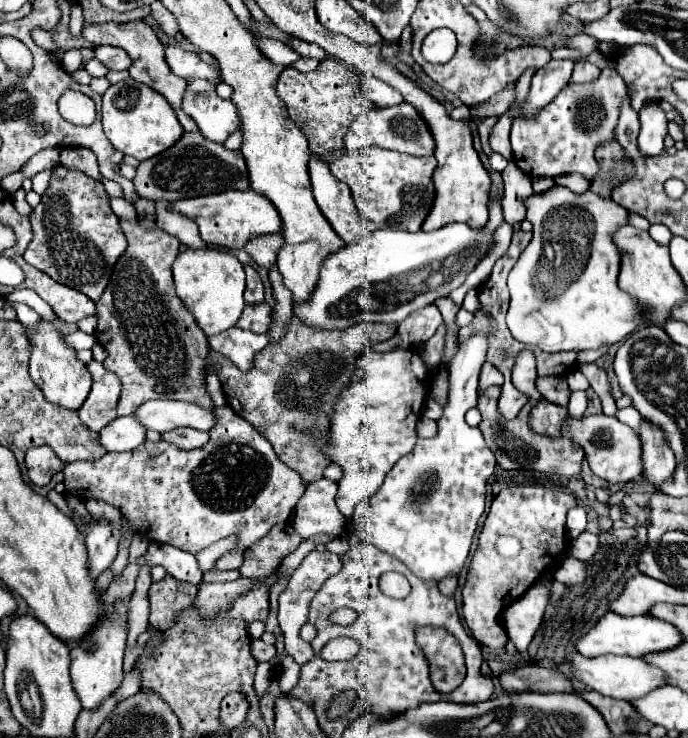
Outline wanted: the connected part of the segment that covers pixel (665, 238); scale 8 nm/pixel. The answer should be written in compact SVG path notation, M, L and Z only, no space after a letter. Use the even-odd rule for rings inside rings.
M653 224L653 226L649 228L649 234L651 234L651 238L653 238L657 244L667 246L667 244L671 242L671 232L669 232L669 228L663 226L663 224Z

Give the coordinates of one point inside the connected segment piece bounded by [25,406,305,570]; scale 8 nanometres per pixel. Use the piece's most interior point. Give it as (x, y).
(236, 484)

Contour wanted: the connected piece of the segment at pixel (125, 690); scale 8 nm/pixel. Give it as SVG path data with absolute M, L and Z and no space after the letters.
M137 670L133 672L127 672L125 674L125 680L123 680L123 684L117 688L117 692L115 692L115 698L117 698L117 702L123 702L123 700L127 700L129 696L133 696L133 694L137 694L139 692L139 688L141 688L141 684L139 684L139 674L137 674Z

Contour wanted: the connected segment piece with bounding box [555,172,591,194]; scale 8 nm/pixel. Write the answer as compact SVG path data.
M575 172L575 174L567 174L567 176L557 176L557 178L555 178L555 184L565 186L565 188L577 192L577 194L587 192L589 186L591 186L591 184L587 182L587 178L585 178L585 176L579 176L577 172Z

